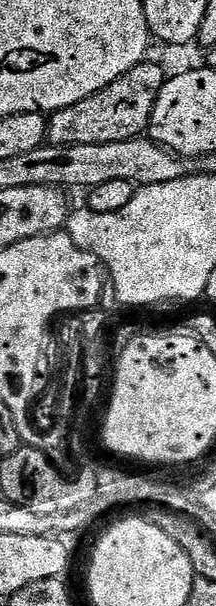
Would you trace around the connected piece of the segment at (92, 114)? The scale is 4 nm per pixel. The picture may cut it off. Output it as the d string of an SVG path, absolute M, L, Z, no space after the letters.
M151 60L139 62L134 68L130 68L130 72L126 72L121 78L99 90L94 96L86 96L86 100L78 100L78 104L70 104L61 110L51 111L48 118L47 141L53 146L77 146L78 144L114 144L141 137L148 129L154 104L162 92L165 81L166 73L164 74L163 68L158 63Z

